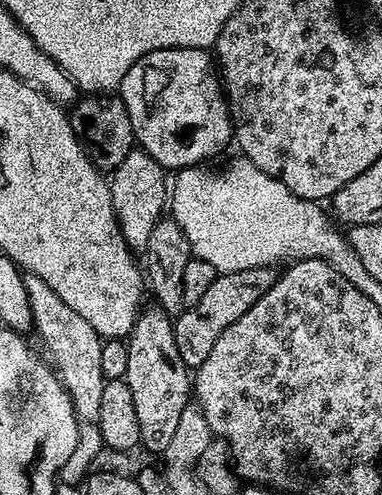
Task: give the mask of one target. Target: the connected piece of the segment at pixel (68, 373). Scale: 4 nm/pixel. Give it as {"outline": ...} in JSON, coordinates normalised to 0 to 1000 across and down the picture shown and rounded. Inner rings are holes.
{"outline":[[[81,554],[65,556],[65,582],[81,608],[86,655],[94,669],[107,673],[131,717],[144,735],[144,747],[160,762],[160,772],[181,788],[191,822],[202,828],[204,848],[228,855],[254,855],[262,842],[262,820],[277,766],[270,762],[270,691],[264,675],[220,640],[207,640],[123,568]]]}

